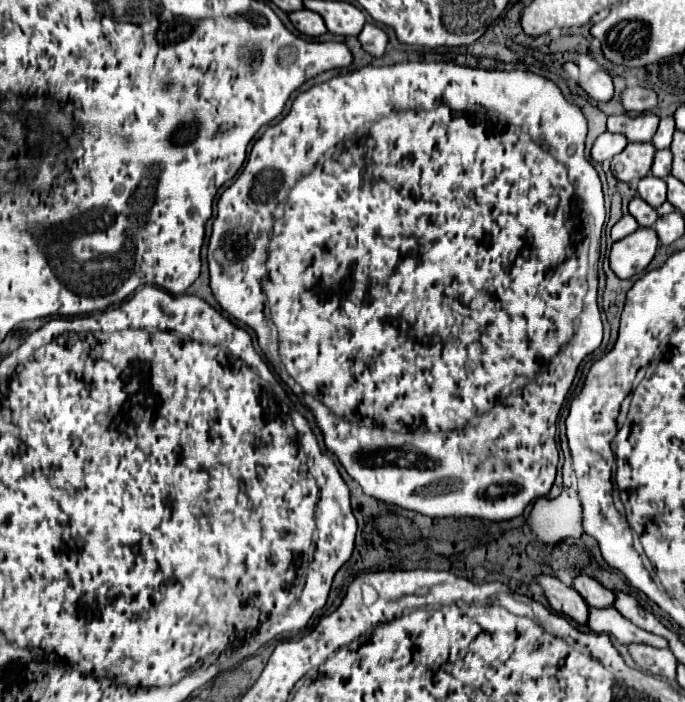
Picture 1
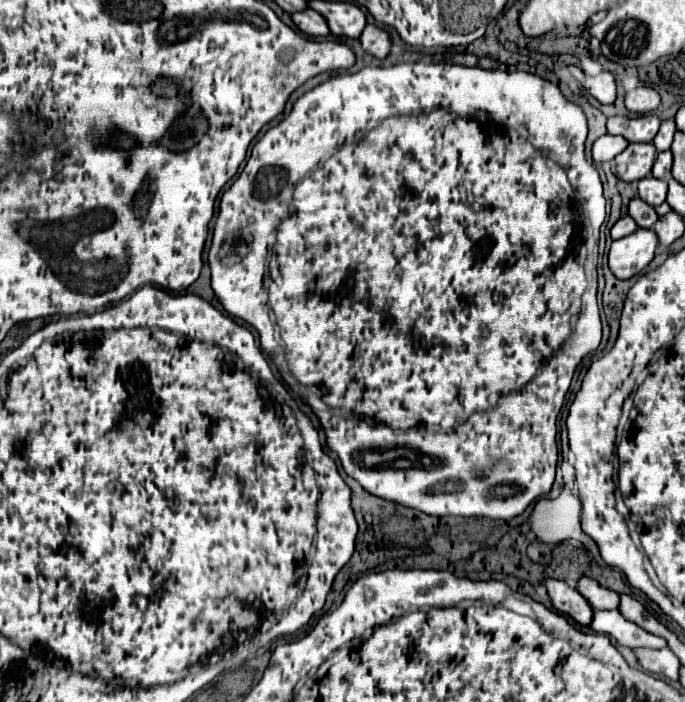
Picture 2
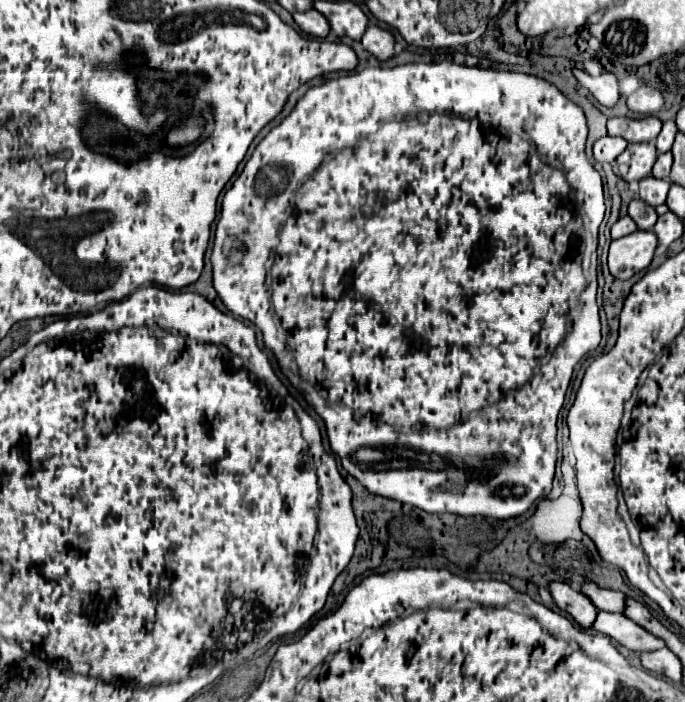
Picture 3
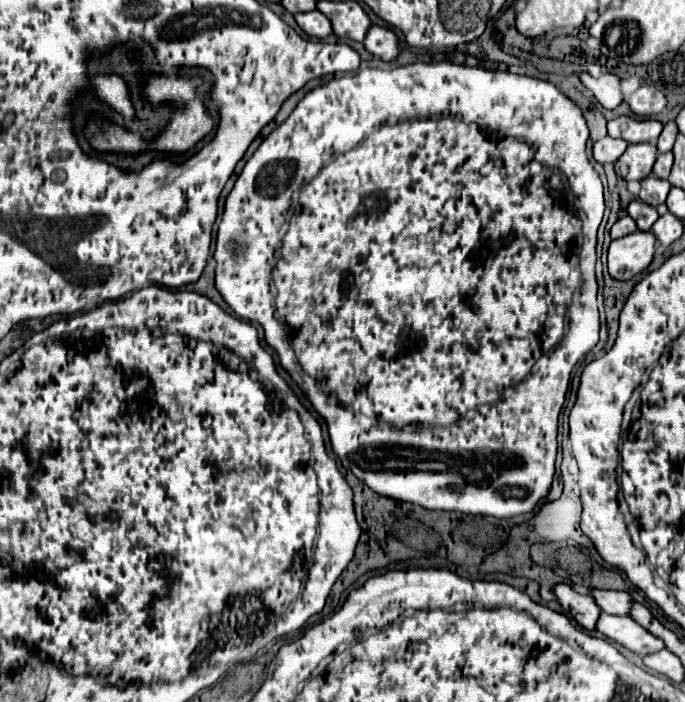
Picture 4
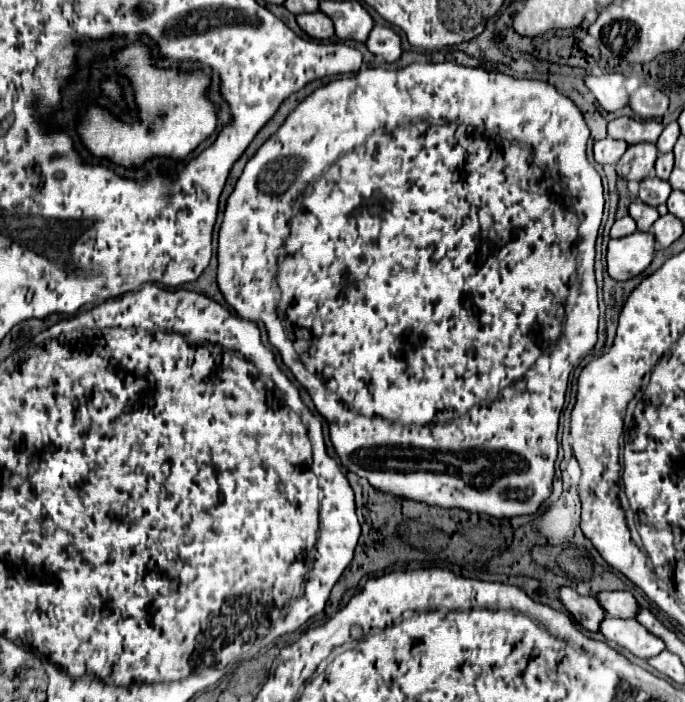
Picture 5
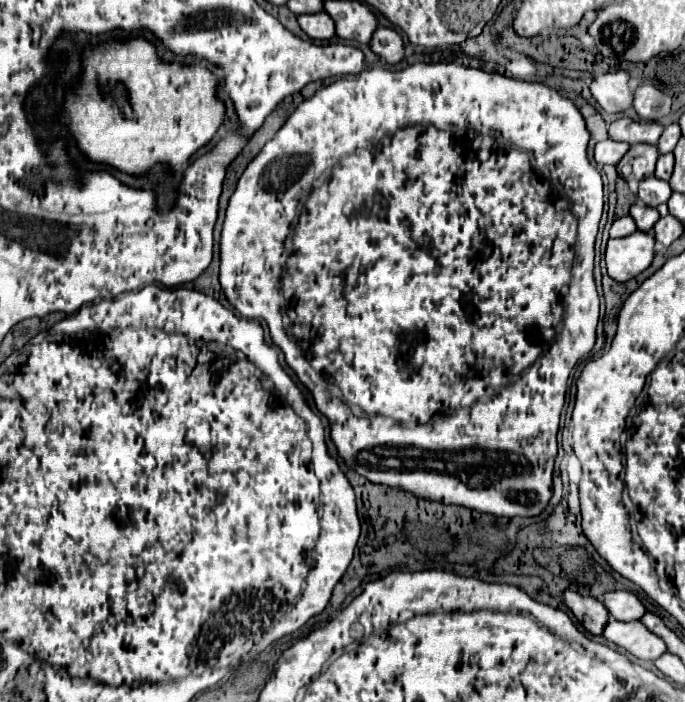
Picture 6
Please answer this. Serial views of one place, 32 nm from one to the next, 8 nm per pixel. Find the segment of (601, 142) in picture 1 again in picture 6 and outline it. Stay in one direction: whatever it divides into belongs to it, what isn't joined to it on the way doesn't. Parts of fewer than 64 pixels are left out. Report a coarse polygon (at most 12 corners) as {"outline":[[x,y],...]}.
{"outline":[[602,140],[594,148],[596,164],[618,164],[628,144]]}

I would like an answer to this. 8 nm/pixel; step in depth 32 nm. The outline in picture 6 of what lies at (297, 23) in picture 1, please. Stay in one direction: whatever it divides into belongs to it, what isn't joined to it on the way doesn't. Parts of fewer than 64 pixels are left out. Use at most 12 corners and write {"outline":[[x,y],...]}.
{"outline":[[326,12],[302,14],[298,24],[314,40],[336,36]]}

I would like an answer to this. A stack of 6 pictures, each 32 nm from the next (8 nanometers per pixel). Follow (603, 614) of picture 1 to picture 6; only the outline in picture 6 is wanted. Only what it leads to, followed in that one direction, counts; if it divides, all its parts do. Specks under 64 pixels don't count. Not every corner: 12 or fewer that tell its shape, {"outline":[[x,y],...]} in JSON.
{"outline":[[610,618],[602,636],[642,660],[666,644],[638,620]]}

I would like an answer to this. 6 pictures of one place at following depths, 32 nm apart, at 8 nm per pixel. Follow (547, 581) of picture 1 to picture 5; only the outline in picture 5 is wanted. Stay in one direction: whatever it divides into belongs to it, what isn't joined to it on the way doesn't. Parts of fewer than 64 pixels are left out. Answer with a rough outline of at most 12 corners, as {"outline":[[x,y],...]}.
{"outline":[[560,586],[558,598],[582,628],[598,632],[604,610],[594,596]]}

